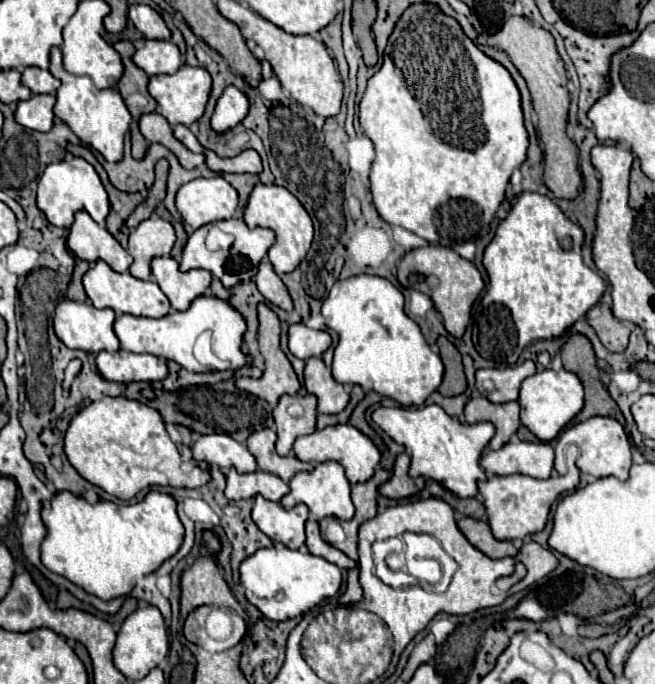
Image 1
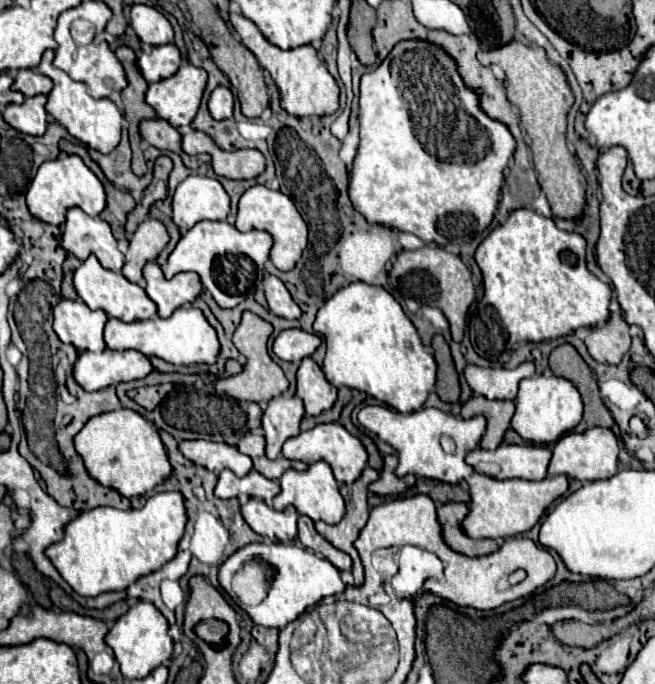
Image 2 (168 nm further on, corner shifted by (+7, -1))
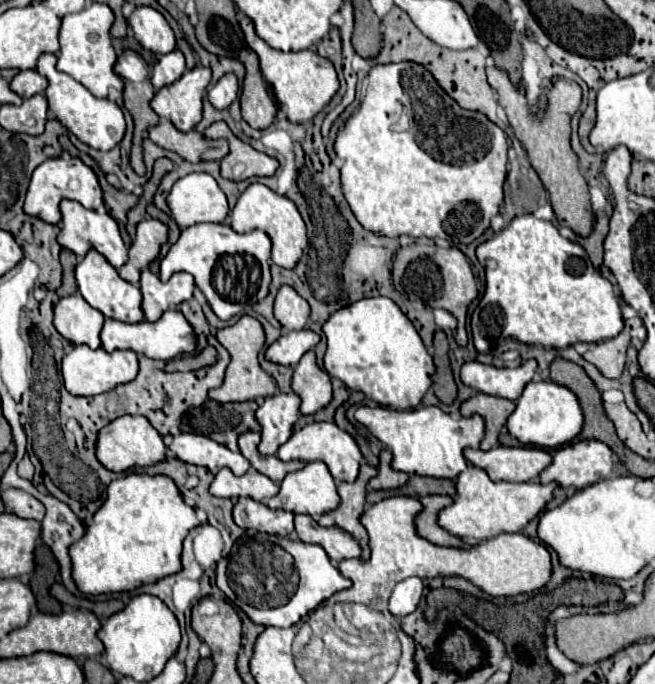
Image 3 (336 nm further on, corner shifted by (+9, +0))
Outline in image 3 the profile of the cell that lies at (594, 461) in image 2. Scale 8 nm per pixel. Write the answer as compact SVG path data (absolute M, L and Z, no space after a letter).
M580 440L554 452L552 464L540 472L540 482L558 482L562 488L586 488L610 476L612 450L600 440Z

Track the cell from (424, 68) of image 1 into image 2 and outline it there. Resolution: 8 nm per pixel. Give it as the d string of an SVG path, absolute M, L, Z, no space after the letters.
M406 39L402 43L396 43L394 49L390 51L390 55L386 55L386 59L380 63L380 67L376 67L372 73L362 75L358 121L360 121L360 147L358 147L358 155L354 159L352 175L350 175L350 199L352 199L354 207L368 221L380 223L380 225L386 225L386 227L392 227L398 231L414 233L426 243L436 243L440 247L454 247L450 251L456 251L462 243L474 239L478 233L482 233L490 225L498 199L500 199L504 169L506 169L510 157L514 155L516 141L504 123L490 119L482 111L478 93L472 87L466 87L462 75L458 73L454 59L450 59L450 55L446 55L446 51L442 51L442 47L436 47L434 43L426 43L426 39Z

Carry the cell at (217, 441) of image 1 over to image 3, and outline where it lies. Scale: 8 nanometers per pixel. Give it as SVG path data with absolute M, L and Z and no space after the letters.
M190 432L176 434L172 436L168 448L182 462L204 466L212 474L216 474L222 468L230 468L236 476L242 476L250 468L250 462L240 452L232 452L226 446L214 442L212 438L200 434L190 434Z

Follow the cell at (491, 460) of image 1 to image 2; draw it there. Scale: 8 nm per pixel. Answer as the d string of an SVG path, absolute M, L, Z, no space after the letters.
M500 445L494 451L474 449L472 453L468 453L466 463L470 463L478 473L486 473L496 479L518 477L540 481L546 477L550 457L552 451L548 447Z

